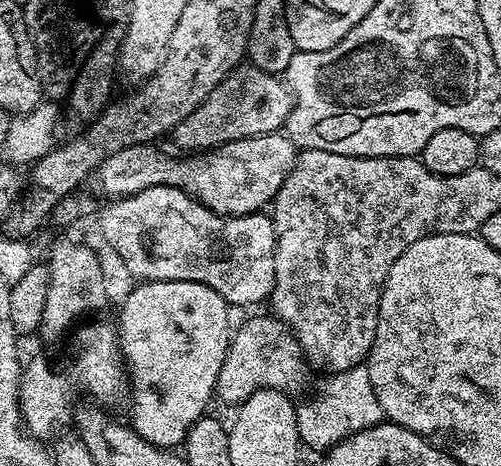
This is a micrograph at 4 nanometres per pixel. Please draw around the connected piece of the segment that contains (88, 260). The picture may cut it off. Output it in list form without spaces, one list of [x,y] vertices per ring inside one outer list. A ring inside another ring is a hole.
[[[76,241],[58,242],[52,249],[52,258],[47,258],[46,264],[50,287],[46,291],[46,305],[42,307],[42,321],[38,333],[48,341],[56,341],[64,332],[67,334],[77,322],[84,319],[79,317],[107,307],[108,281],[104,278],[104,269],[100,266],[95,251],[88,245],[79,245]]]

